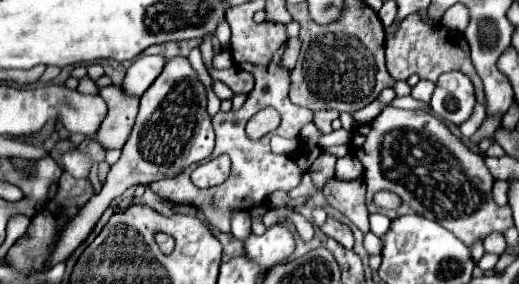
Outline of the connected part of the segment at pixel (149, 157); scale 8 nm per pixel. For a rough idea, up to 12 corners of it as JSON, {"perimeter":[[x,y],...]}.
{"perimeter":[[174,57],[142,95],[102,191],[64,227],[66,261],[128,187],[208,159],[206,91]]}

